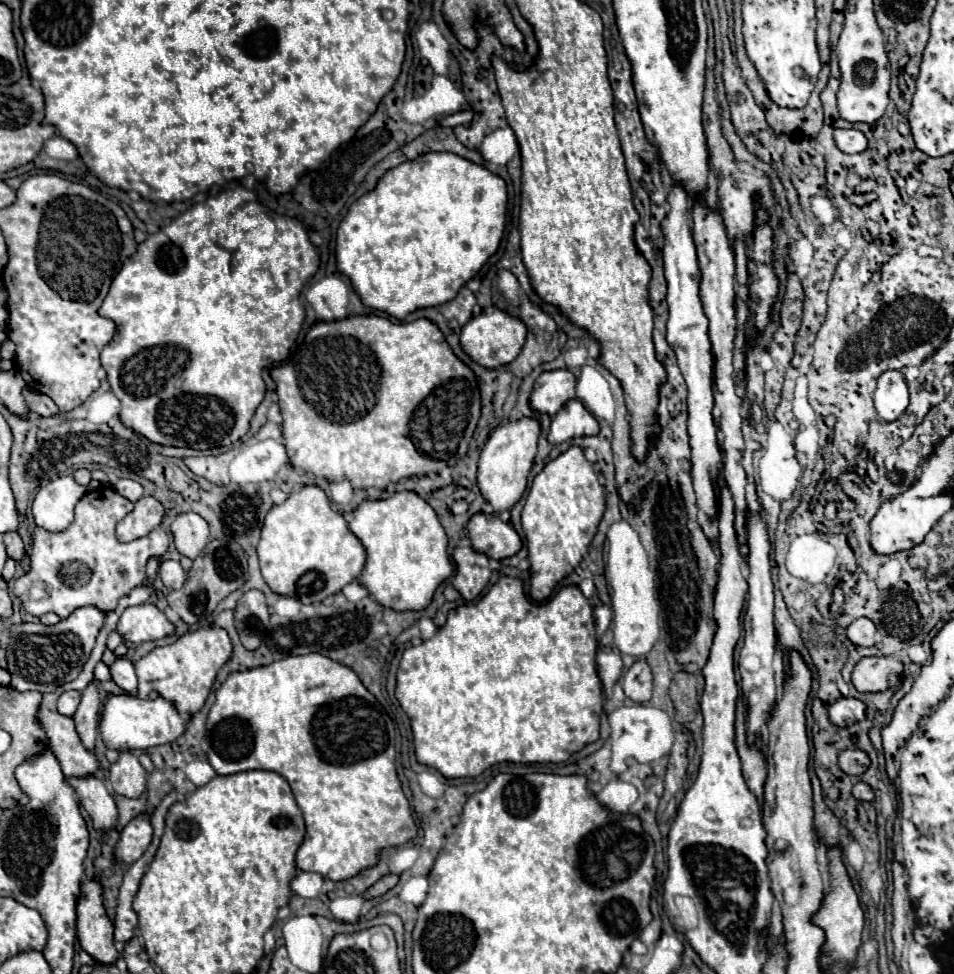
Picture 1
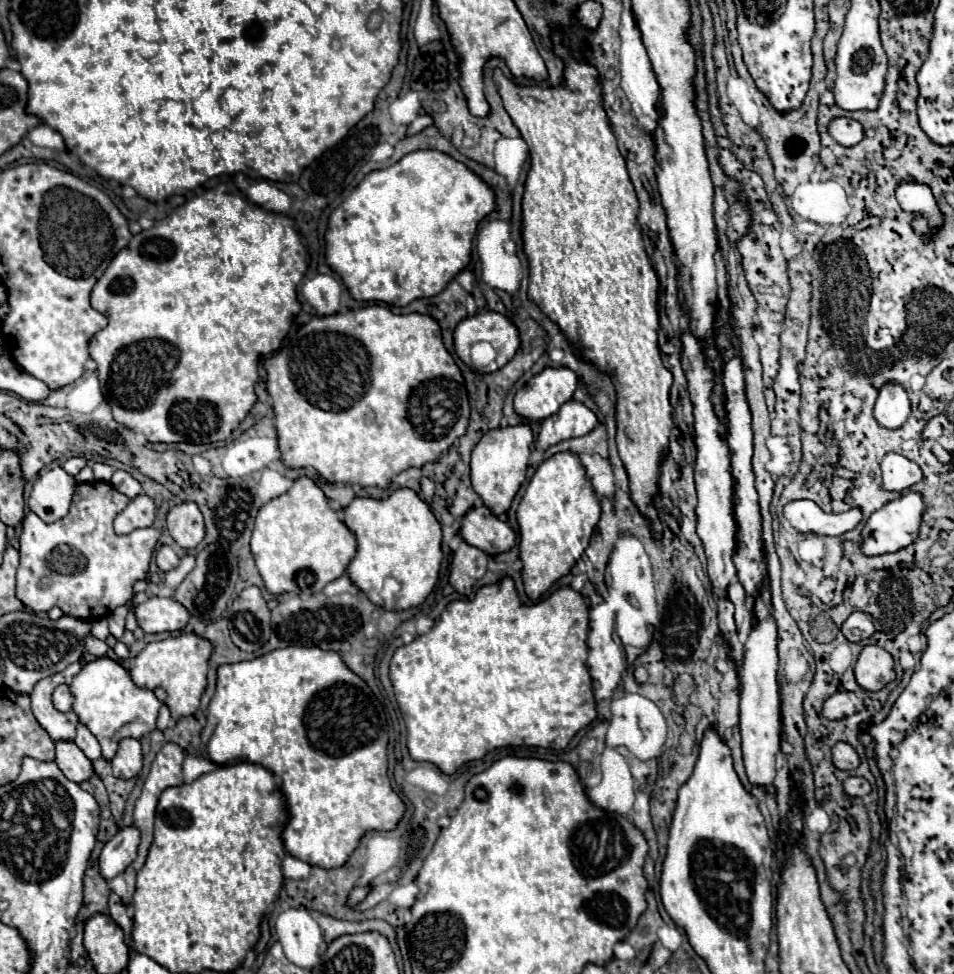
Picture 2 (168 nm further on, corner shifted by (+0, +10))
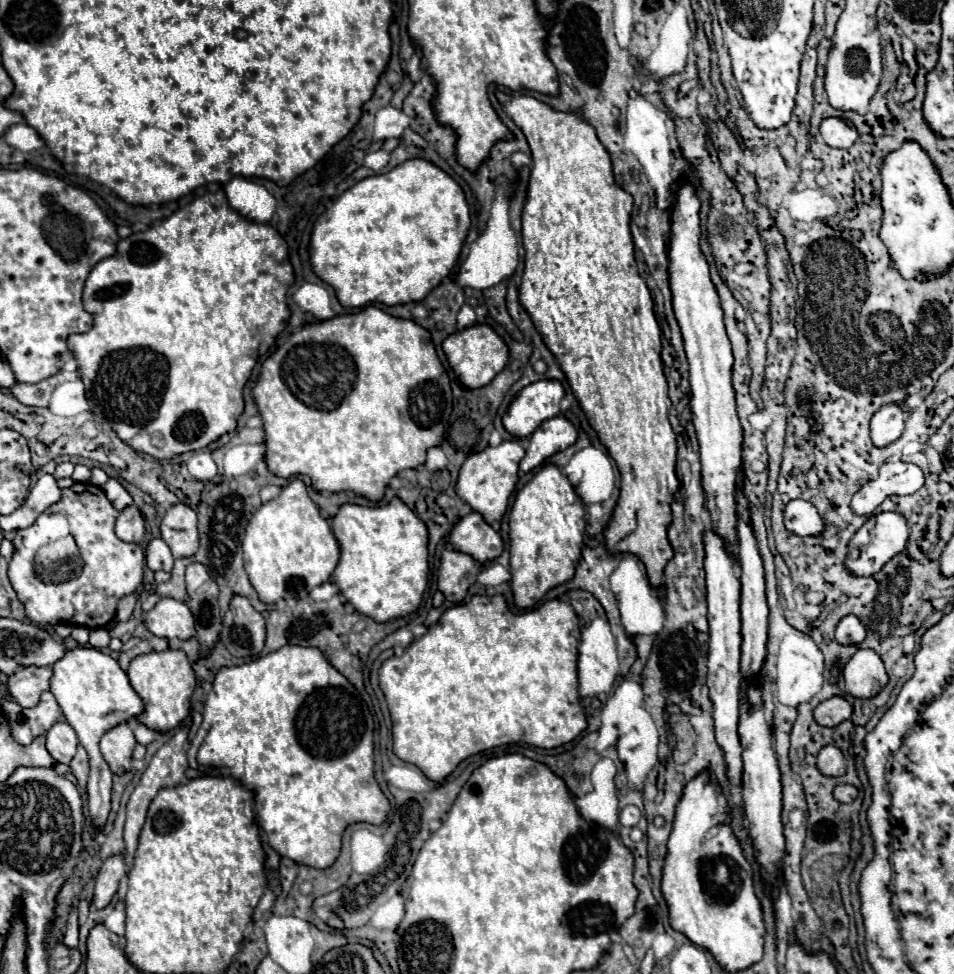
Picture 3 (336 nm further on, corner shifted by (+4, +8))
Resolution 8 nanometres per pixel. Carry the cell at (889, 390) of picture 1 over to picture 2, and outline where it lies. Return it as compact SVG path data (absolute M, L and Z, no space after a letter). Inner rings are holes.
M886 384L874 406L874 418L882 428L900 428L910 416L910 400L900 384Z

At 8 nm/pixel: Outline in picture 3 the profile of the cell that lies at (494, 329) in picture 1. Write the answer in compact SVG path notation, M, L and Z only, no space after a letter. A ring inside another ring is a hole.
M474 324L468 326L460 332L450 334L444 342L442 348L448 356L448 362L452 366L452 370L456 372L456 376L462 380L462 384L466 388L482 388L486 386L498 372L504 370L506 362L508 362L508 346L506 342L492 330L492 326L488 324Z

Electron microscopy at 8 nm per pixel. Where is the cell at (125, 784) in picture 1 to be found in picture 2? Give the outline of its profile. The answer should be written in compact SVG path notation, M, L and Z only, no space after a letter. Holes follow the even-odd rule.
M122 738L118 752L112 760L112 770L116 778L128 780L140 774L142 770L142 750L140 750L140 740L136 738Z

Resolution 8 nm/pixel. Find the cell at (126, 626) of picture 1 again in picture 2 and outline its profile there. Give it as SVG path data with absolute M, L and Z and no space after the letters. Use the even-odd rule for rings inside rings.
M150 596L144 604L136 606L136 618L138 618L138 626L144 632L160 634L160 632L182 630L188 624L190 614L174 598Z

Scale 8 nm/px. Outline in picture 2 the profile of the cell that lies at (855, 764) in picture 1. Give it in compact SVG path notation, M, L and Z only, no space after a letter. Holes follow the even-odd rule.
M838 742L832 748L832 762L838 770L856 770L858 764L860 764L860 758L858 758L858 754L854 752L854 748L850 744Z

